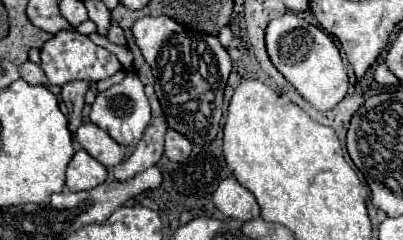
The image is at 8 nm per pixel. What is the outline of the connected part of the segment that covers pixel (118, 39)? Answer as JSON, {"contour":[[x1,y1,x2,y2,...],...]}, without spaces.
{"contour":[[111,21,111,27,109,27,109,33,107,33,107,39,115,45,127,45,127,39,125,39,125,33,123,29,119,27,117,21]]}

